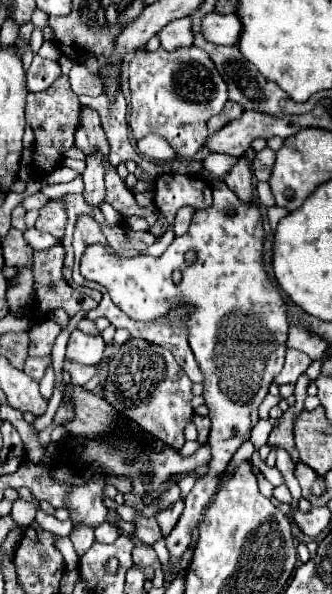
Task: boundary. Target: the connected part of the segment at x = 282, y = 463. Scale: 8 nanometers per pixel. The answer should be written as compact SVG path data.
M279 448L277 464L275 464L275 466L277 466L277 470L283 474L285 484L287 484L287 488L289 488L291 494L293 494L293 508L295 508L297 502L299 502L299 498L301 498L301 486L299 486L299 482L297 482L297 478L295 478L295 464L293 464L293 460L291 460L291 456L289 456L287 450Z

